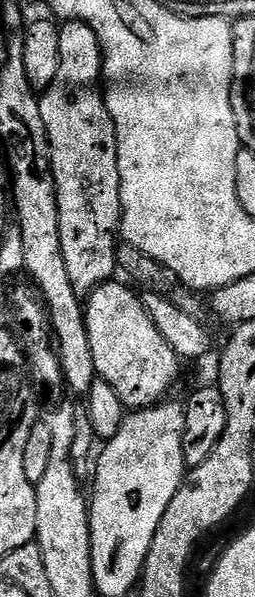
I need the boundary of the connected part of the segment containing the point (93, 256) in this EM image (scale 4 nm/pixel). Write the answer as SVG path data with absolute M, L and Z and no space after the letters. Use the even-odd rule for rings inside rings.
M65 20L60 27L59 72L55 72L55 80L51 80L49 87L40 95L41 111L55 176L63 260L75 292L85 300L95 287L114 281L119 270L121 181L117 133L105 103L105 57L99 36L95 36L95 32L82 22Z

